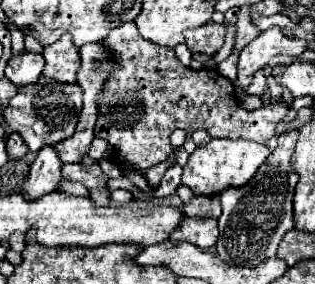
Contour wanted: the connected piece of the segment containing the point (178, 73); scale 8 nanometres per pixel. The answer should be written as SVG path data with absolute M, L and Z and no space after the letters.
M124 22L118 28L114 28L108 34L108 38L104 40L104 44L114 52L118 66L106 80L106 88L104 88L102 96L98 98L100 116L98 116L98 124L96 124L96 136L110 144L110 148L112 148L110 160L116 166L120 166L120 170L130 170L130 168L146 170L154 164L164 162L168 158L168 154L172 152L170 134L176 128L206 130L206 132L210 132L212 138L232 138L232 140L246 138L246 140L264 144L268 138L274 136L276 124L288 114L288 108L282 104L268 104L254 112L240 108L236 102L236 94L232 90L232 82L228 78L224 78L222 74L218 74L214 70L206 70L206 68L192 70L192 68L182 66L172 48L156 46L154 42L144 40L138 34L134 22Z

